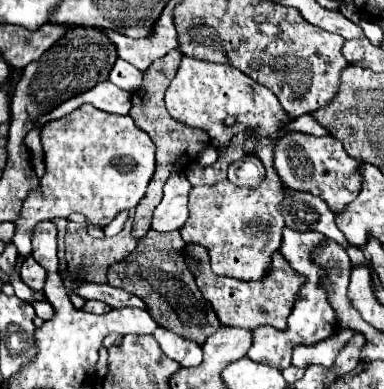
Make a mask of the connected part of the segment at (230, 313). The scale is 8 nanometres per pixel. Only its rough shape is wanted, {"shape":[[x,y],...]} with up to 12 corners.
{"shape":[[281,252],[259,282],[217,276],[197,286],[221,324],[285,330],[305,278]]}

